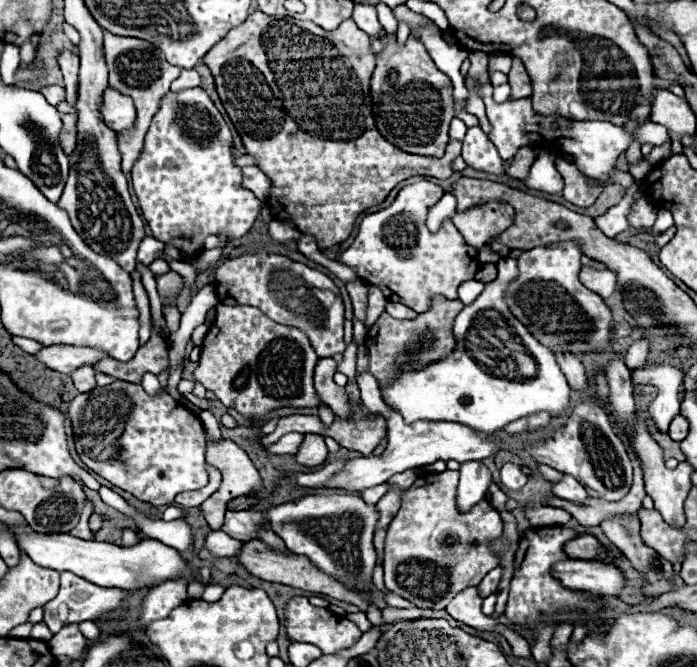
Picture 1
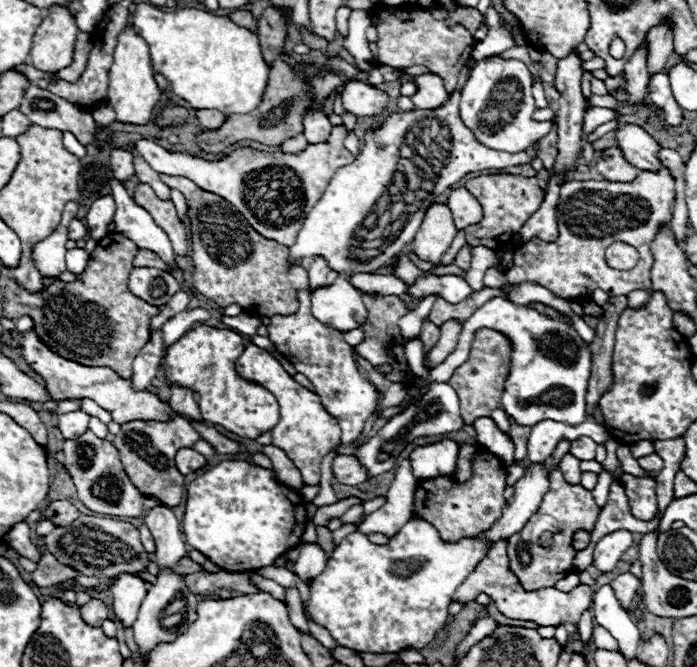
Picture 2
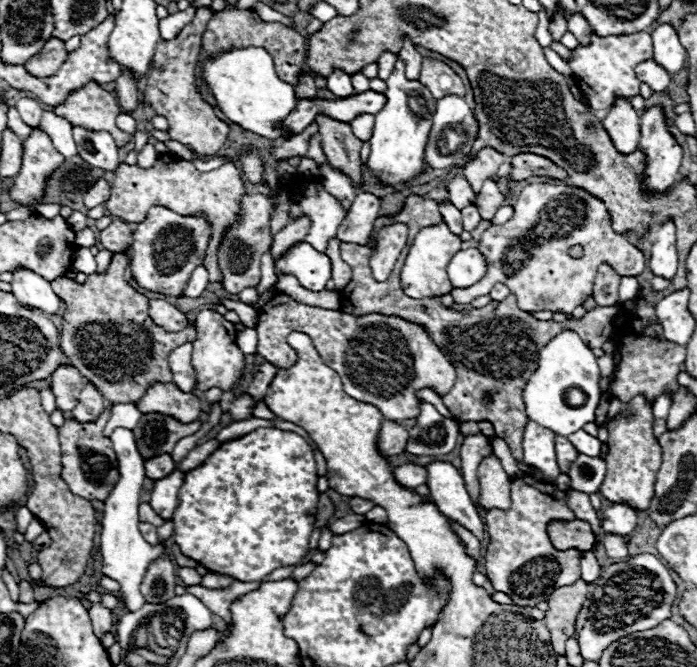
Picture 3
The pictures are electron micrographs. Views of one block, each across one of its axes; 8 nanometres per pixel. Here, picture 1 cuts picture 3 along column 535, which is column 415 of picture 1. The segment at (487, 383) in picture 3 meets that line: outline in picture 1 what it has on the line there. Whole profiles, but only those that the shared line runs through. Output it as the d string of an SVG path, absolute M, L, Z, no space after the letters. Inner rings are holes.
M434 296L428 312L422 312L412 320L396 320L390 314L382 312L382 316L376 320L366 336L366 348L370 352L368 372L378 380L378 386L386 388L392 380L396 380L398 370L414 372L426 364L446 358L454 350L452 324L462 308L464 304L460 300L446 300L442 296Z

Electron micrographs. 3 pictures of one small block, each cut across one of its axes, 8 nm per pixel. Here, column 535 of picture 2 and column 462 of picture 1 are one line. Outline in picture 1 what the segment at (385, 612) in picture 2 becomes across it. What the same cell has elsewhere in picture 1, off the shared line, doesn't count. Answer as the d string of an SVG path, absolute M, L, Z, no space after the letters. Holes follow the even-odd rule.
M466 462L460 466L460 482L456 492L456 506L460 512L470 512L486 494L492 482L490 470L482 462Z

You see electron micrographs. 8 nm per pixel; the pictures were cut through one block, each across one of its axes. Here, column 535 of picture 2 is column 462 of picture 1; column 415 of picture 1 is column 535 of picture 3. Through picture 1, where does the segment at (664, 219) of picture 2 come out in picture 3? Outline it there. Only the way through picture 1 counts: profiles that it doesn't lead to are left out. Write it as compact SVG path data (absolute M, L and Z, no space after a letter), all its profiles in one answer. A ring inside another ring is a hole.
M552 184L524 186L524 190L520 192L520 196L514 204L514 216L502 226L490 226L482 234L478 250L484 254L484 258L488 262L488 272L472 288L458 288L458 290L452 288L452 298L456 304L470 304L474 298L488 294L496 282L502 282L516 296L518 308L522 308L526 312L552 310L552 312L572 314L572 310L576 306L580 306L588 294L592 294L594 274L602 262L608 262L620 276L638 276L646 268L644 254L636 246L632 246L624 236L620 236L612 230L610 216L598 198L590 196L586 190L580 190L574 186L562 186L562 184L560 186L552 186ZM576 244L580 244L584 248L582 258L572 258L568 254L568 248L576 246Z

